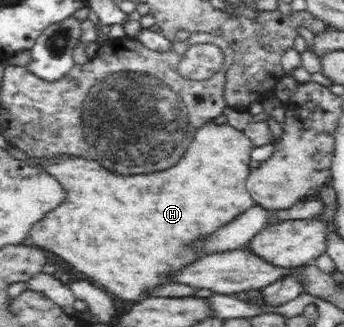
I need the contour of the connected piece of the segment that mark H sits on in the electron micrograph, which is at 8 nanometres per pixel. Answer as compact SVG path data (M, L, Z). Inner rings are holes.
M210 121L194 132L194 138L190 142L191 144L189 144L187 152L183 154L183 158L181 158L175 166L171 166L169 170L157 172L155 178L149 178L149 174L145 174L145 176L141 174L141 178L121 178L121 176L117 176L117 174L109 173L109 171L99 165L97 161L73 156L72 154L46 155L38 159L32 157L30 160L25 161L25 164L31 165L31 167L35 169L41 169L41 172L59 181L62 190L65 192L65 202L59 204L55 210L47 212L41 222L33 222L33 226L29 228L29 237L34 244L33 246L41 248L42 250L45 248L45 250L49 250L49 252L61 256L61 258L63 258L65 262L69 262L75 270L78 270L81 274L85 274L87 280L91 283L102 286L105 291L109 293L113 292L113 294L116 294L118 298L124 301L143 300L148 296L146 295L147 290L166 284L163 278L165 278L167 272L173 272L173 270L177 270L177 268L181 268L181 266L185 266L185 264L191 264L193 260L199 258L197 253L193 252L191 248L187 248L189 242L193 242L193 240L197 240L197 238L201 238L201 236L213 234L217 228L221 228L223 224L231 222L231 220L237 218L241 212L245 212L245 210L254 206L253 198L245 182L251 170L249 165L252 162L250 154L255 146L252 140L245 135L245 132L239 132L239 130L235 130L233 126L229 126L229 124L213 124Z

